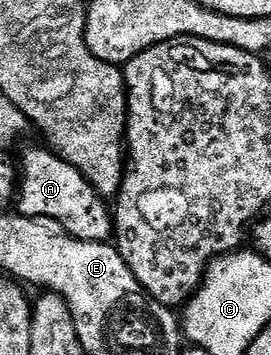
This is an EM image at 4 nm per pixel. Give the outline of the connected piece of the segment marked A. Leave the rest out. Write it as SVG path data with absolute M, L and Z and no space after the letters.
M41 147L28 149L22 156L22 164L20 160L17 215L53 222L66 235L73 236L76 240L109 241L115 235L115 230L114 217L107 201L99 196L80 174L80 170L76 170L76 166L61 160L49 147Z

